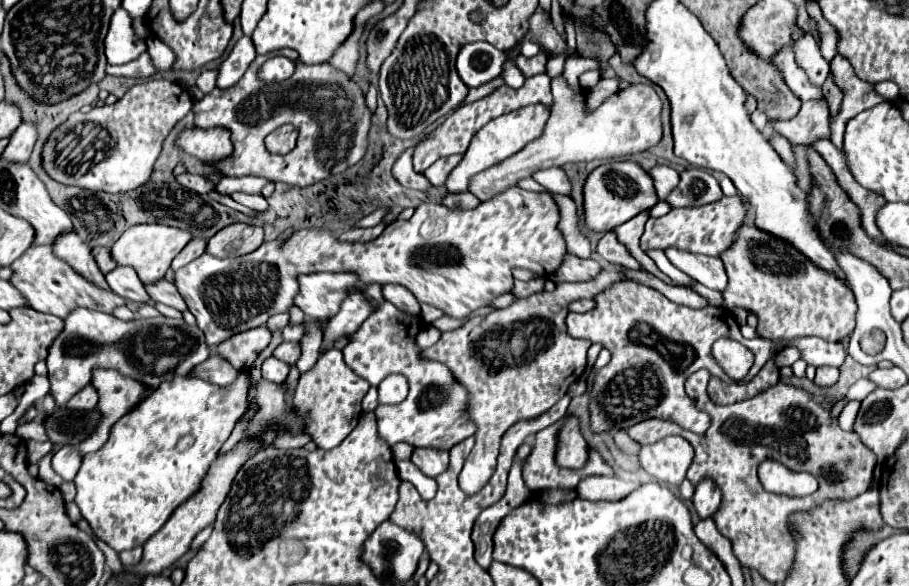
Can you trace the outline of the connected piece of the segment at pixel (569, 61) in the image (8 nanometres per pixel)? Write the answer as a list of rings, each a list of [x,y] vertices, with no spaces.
[[[576,50],[566,56],[566,62],[564,62],[564,78],[568,80],[568,84],[572,84],[574,88],[580,88],[578,76],[580,76],[582,72],[586,72],[586,70],[598,70],[600,74],[604,72],[604,70],[600,68],[600,62],[598,62],[596,58],[582,56],[582,54],[578,54]]]

